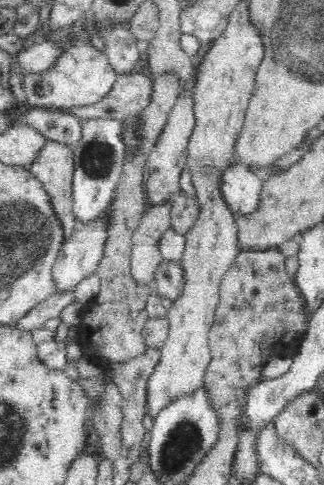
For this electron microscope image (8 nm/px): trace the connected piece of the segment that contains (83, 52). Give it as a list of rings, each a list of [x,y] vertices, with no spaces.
[[[82,16],[67,25],[60,25],[60,28],[45,28],[41,38],[57,48],[57,55],[53,58],[53,63],[43,71],[28,69],[18,72],[24,94],[27,96],[26,104],[74,109],[96,102],[111,89],[116,76],[103,49],[96,49],[90,43],[86,30],[89,20],[88,16]]]

